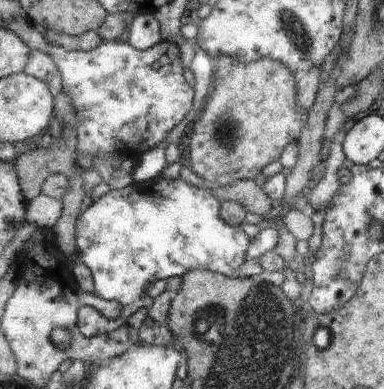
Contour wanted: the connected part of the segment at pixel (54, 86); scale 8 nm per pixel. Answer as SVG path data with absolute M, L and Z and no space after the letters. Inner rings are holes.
M31 50L28 59L24 72L45 82L56 98L64 89L63 78L56 62L48 53L37 50Z

